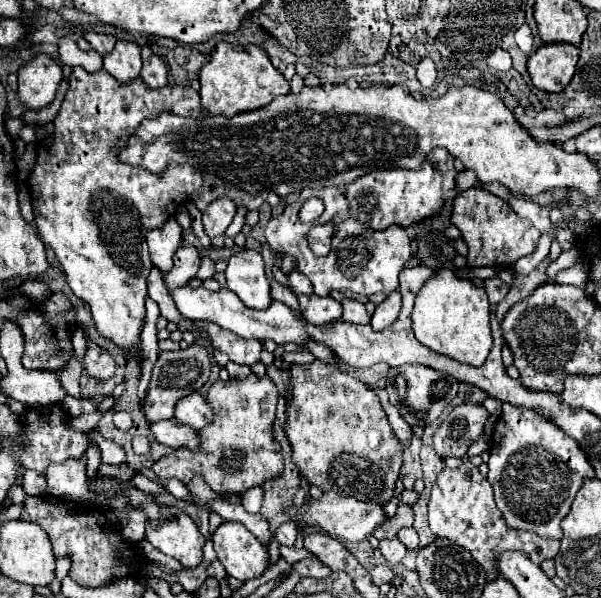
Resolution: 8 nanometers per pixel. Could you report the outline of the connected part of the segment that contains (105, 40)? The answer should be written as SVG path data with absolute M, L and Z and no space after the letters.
M89 31L89 33L85 33L83 37L85 37L85 39L91 43L91 47L93 47L97 53L101 53L101 55L109 53L109 51L115 47L115 37L113 37L113 35L107 35L107 33Z

